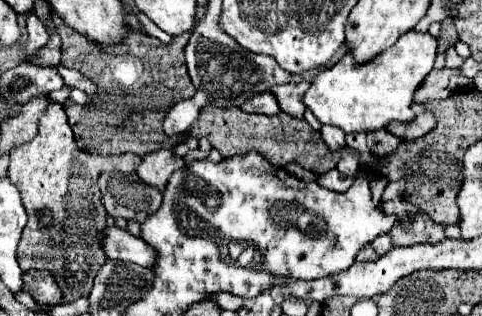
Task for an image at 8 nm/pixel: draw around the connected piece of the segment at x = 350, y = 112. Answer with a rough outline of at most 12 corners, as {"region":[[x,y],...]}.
{"region":[[405,33],[365,65],[347,53],[303,103],[321,125],[413,121],[435,37]]}

